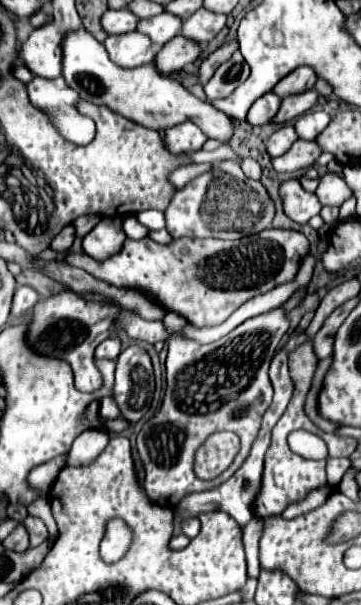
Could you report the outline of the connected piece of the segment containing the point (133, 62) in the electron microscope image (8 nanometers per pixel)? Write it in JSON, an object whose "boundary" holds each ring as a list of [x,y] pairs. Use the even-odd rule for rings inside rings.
{"boundary":[[[137,31],[123,33],[123,35],[109,35],[103,41],[103,45],[109,53],[109,59],[113,59],[113,63],[125,69],[151,63],[157,53],[157,47],[151,43],[151,39]]]}

